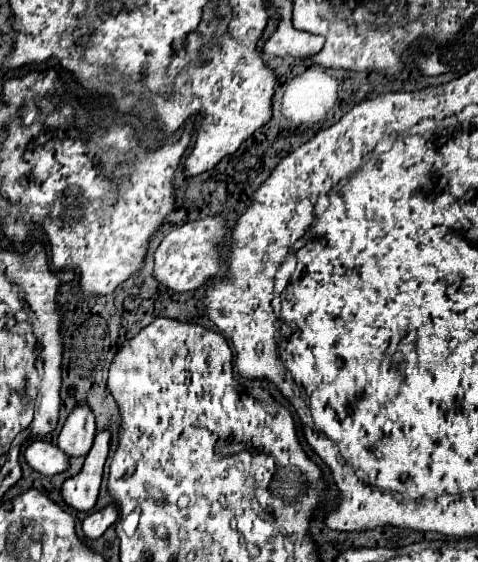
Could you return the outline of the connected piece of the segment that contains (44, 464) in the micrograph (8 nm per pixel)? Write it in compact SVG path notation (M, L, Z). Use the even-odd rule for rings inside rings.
M45 440L31 442L25 448L25 460L33 470L37 470L45 476L59 474L59 472L67 470L67 466L69 466L69 458L57 446L53 446L51 442L45 442Z

